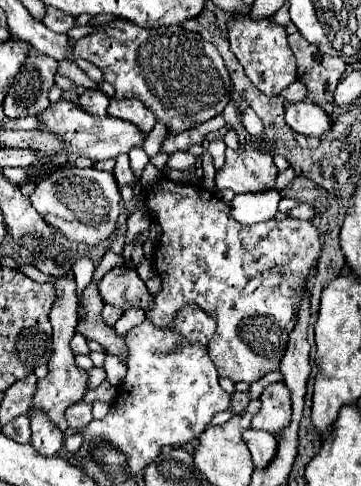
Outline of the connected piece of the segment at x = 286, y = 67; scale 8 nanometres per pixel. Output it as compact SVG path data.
M232 16L228 20L228 40L234 56L240 60L246 76L254 82L254 86L274 86L272 90L260 90L266 96L278 96L296 80L296 58L288 48L286 30L284 26L274 24L272 18L254 22L250 16Z

